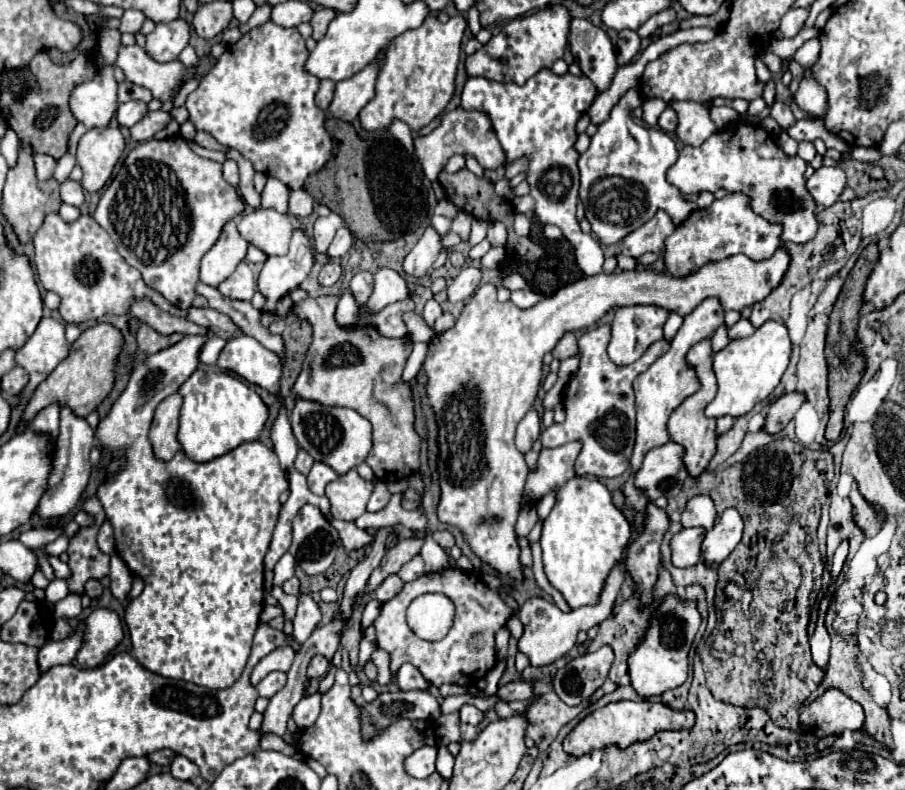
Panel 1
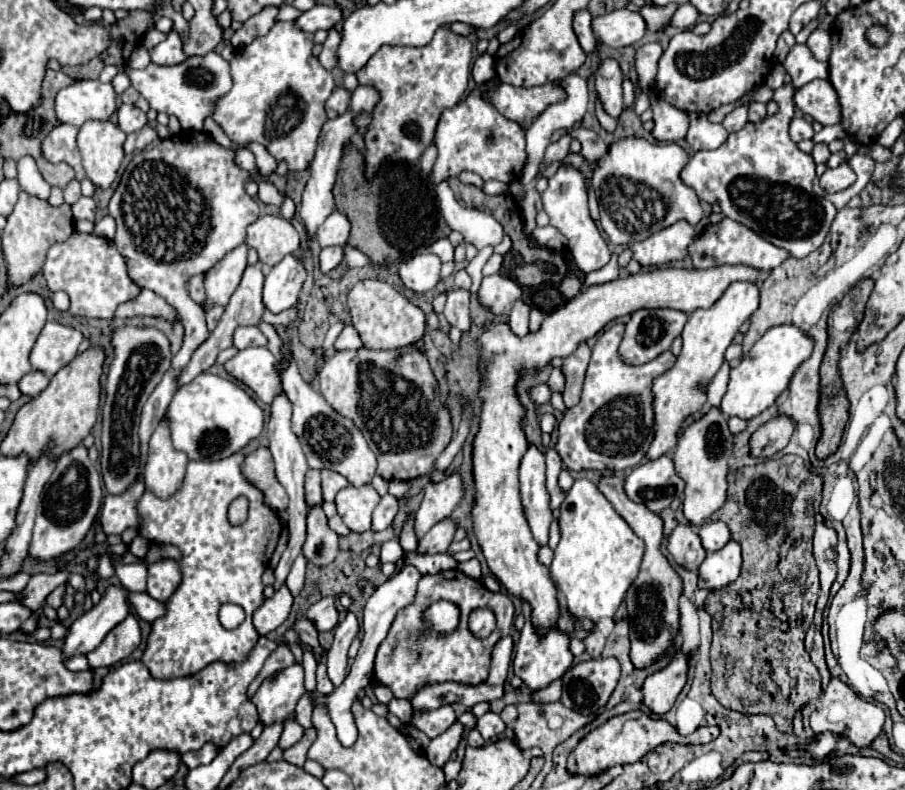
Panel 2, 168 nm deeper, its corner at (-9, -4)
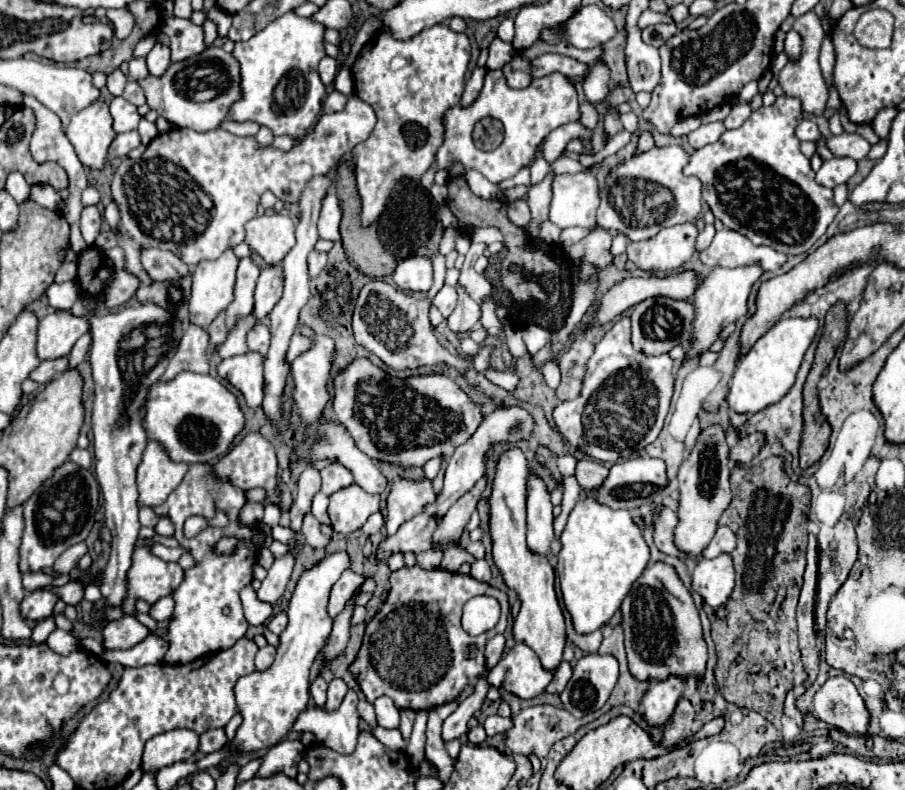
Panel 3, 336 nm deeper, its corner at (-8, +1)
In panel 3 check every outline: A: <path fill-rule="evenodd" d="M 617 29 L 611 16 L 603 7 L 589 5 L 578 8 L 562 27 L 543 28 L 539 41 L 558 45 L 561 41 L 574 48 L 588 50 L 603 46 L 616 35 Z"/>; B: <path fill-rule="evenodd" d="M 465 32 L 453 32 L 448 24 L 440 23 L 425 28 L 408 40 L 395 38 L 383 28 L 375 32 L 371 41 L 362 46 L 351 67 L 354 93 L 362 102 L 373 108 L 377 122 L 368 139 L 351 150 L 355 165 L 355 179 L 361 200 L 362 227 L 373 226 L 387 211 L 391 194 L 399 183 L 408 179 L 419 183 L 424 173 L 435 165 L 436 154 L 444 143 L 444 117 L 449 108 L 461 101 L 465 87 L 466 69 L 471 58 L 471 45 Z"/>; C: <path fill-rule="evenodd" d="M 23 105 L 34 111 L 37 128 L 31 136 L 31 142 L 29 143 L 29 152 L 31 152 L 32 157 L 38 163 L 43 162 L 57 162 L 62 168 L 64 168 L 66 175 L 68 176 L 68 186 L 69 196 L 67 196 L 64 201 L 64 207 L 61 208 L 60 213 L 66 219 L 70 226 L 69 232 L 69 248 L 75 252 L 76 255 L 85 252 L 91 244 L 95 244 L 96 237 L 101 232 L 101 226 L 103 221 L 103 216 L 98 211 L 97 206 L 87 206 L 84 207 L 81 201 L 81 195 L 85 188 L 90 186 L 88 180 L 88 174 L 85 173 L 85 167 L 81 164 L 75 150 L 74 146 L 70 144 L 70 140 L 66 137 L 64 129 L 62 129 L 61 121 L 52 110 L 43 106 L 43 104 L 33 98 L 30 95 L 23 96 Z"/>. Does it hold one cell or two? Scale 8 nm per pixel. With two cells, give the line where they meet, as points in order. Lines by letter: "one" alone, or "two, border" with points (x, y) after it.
A: one
B: one
C: two, border (84, 207), (81, 210), (78, 223), (81, 236), (90, 245)

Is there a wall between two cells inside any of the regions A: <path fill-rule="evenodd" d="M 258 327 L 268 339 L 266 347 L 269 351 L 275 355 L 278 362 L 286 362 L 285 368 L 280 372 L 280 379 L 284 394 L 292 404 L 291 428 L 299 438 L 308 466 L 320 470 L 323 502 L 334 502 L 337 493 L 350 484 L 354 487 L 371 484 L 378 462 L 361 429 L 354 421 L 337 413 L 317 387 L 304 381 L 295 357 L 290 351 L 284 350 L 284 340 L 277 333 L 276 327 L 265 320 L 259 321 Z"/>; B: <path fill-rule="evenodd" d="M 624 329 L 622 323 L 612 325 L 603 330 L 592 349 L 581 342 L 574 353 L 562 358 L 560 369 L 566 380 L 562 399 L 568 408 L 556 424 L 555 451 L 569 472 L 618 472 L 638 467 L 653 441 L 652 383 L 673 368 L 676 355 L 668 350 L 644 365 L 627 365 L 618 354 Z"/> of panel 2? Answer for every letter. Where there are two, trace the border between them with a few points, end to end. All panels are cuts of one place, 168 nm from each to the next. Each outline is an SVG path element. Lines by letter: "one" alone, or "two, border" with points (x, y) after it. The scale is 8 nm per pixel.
A: two, border (320, 470), (322, 468), (329, 468), (339, 472), (350, 483)
B: two, border (592, 349), (588, 366), (585, 369), (580, 398), (574, 405), (568, 408)

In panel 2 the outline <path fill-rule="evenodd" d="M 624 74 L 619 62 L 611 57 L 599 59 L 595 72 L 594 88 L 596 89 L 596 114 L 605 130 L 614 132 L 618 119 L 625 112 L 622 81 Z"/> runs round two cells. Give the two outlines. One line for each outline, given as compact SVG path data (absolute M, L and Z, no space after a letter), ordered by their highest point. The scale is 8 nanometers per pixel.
M611 57L599 59L594 88L603 102L605 111L614 119L623 117L621 111L626 111L622 91L623 79L624 74L618 61Z
M598 95L596 96L595 108L600 120L600 125L602 125L605 130L614 132L616 130L615 128L617 128L618 119L614 119L614 117L611 117L611 115L605 111L603 102Z

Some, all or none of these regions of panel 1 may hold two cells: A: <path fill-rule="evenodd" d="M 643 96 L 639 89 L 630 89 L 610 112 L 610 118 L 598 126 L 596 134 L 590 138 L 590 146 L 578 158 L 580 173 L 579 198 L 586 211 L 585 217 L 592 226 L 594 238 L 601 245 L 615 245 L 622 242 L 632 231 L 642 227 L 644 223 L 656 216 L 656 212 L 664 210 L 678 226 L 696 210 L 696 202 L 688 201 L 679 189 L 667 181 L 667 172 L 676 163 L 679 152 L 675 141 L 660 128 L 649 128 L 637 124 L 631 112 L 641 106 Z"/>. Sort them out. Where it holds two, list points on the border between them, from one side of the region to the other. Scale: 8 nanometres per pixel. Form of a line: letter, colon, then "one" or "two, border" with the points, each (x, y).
A: one

